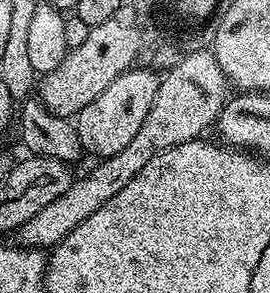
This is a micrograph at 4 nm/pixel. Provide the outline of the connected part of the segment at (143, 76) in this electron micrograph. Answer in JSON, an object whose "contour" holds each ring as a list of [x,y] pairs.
{"contour":[[[138,65],[116,77],[116,81],[112,81],[112,85],[108,85],[108,89],[96,97],[96,101],[88,101],[88,105],[84,105],[84,109],[76,116],[83,152],[90,154],[91,151],[98,155],[94,157],[99,160],[120,153],[120,149],[124,149],[128,141],[136,137],[140,125],[144,125],[144,117],[148,117],[148,109],[152,109],[152,97],[156,97],[158,80],[157,74],[153,75]]]}

